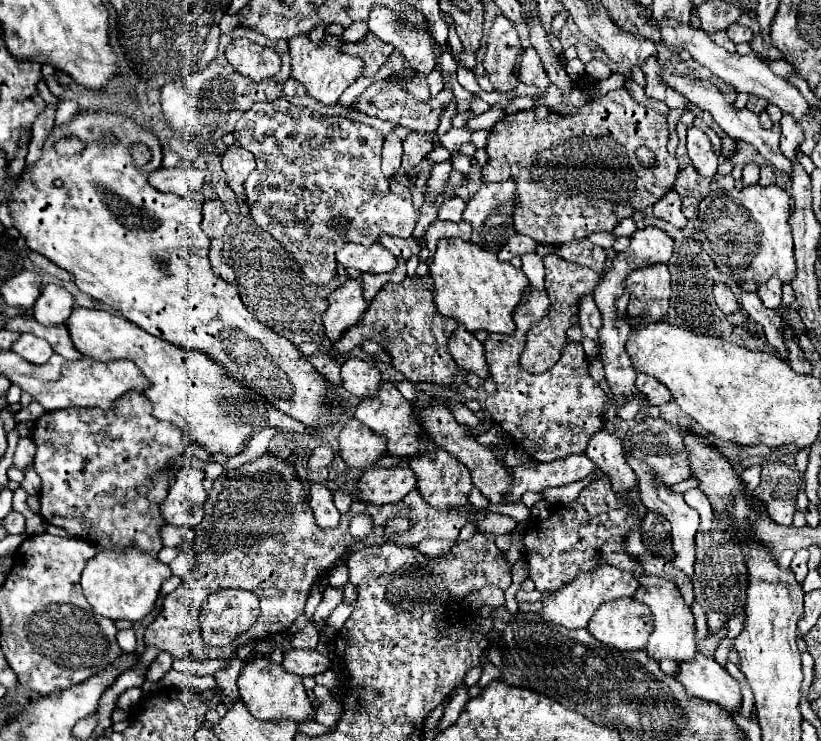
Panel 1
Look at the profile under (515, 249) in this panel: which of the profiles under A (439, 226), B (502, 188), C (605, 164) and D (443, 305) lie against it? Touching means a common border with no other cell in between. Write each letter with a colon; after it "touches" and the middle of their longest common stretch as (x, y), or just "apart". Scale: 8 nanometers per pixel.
A: apart
B: touches (505, 243)
C: touches (528, 236)
D: touches (500, 258)

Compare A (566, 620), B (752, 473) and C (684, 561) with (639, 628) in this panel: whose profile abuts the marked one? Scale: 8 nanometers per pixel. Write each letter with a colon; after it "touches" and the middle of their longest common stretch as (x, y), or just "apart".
A: touches (605, 603)
B: apart
C: apart

